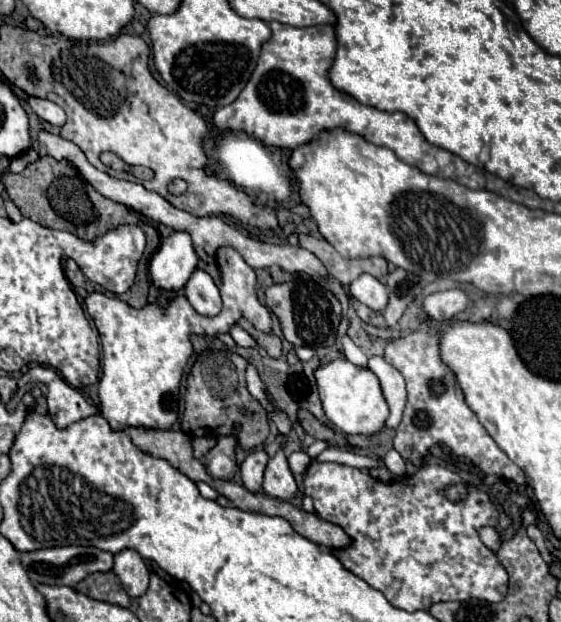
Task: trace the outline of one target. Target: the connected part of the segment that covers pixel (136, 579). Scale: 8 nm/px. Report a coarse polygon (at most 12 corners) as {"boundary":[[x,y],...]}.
{"boundary":[[135,549],[115,555],[115,575],[129,597],[149,587],[149,569]]}

